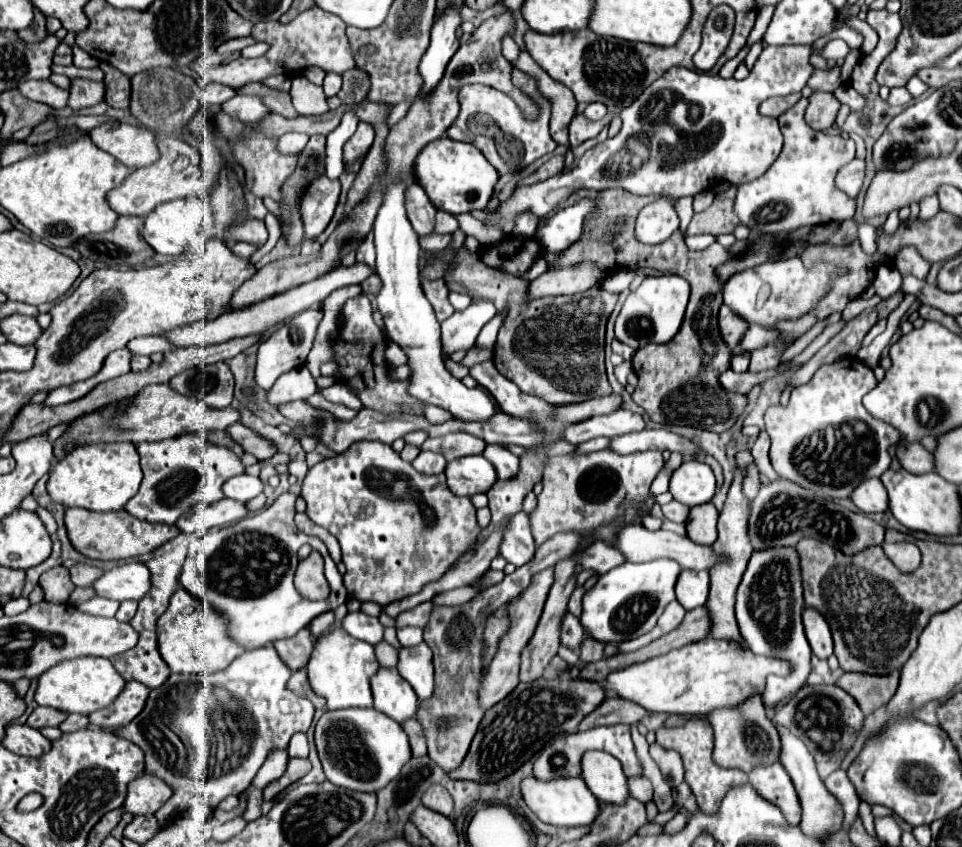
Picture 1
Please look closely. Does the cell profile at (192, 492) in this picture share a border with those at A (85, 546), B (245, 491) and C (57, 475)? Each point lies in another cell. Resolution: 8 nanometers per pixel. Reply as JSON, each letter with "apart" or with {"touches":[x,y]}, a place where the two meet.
{"A":{"touches":[147,520]},"B":{"touches":[227,480]},"C":{"touches":[142,476]}}

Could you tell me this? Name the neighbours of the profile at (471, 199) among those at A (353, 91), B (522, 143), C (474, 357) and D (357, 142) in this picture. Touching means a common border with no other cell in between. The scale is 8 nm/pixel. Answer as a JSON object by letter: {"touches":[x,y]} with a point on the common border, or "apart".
{"A":"apart","B":{"touches":[478,150]},"C":"apart","D":"apart"}

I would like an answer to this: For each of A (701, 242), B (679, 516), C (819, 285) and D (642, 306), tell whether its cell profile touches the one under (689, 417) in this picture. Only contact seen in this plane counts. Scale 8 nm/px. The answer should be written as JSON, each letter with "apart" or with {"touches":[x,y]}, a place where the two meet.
{"A":{"touches":[697,250]},"B":"apart","C":{"touches":[721,293]},"D":{"touches":[671,338]}}

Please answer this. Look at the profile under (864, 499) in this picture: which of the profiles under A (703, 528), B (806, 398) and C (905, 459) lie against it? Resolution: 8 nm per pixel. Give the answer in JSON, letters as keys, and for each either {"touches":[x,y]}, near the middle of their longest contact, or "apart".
{"A":"apart","B":{"touches":[861,483]},"C":"apart"}

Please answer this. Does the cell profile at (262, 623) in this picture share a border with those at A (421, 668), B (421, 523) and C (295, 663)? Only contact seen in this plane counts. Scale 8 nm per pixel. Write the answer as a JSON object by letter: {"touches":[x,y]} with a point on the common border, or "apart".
{"A":"apart","B":{"touches":[344,586]},"C":{"touches":[290,636]}}

